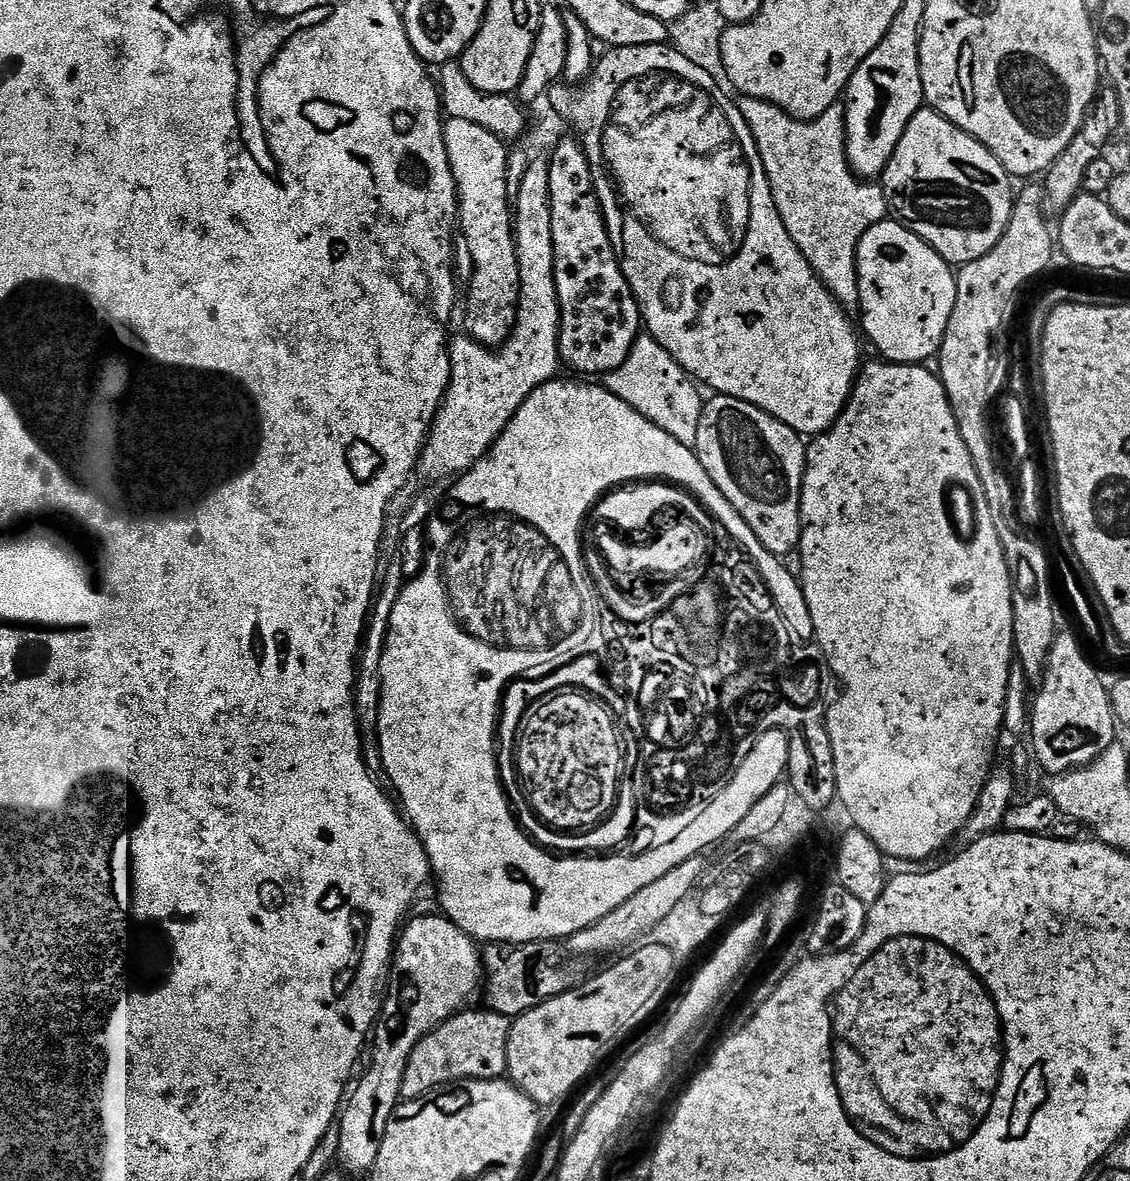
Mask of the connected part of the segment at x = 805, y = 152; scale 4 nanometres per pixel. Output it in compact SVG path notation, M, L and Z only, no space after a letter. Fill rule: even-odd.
M752 96L743 97L739 105L740 113L750 126L752 137L758 146L758 154L762 158L762 166L768 175L768 190L778 206L778 214L790 238L794 238L798 250L802 250L802 254L829 292L836 297L836 301L845 309L855 309L860 302L856 273L858 242L862 242L862 234L866 234L870 226L886 219L890 209L883 187L879 183L858 178L848 161L845 105L837 102L830 106L830 110L826 110L826 114L813 120L798 120L789 112L782 111L777 104L755 100Z

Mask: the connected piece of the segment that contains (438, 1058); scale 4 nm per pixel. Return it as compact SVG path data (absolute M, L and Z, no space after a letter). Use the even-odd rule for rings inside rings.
M472 1011L452 1016L418 1042L414 1054L410 1054L406 1078L402 1078L400 1095L404 1100L413 1100L459 1080L499 1080L507 1073L512 1020L497 1012Z

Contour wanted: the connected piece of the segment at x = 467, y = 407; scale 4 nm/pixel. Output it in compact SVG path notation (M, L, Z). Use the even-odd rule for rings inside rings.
M532 162L522 178L521 188L514 199L514 225L517 262L520 267L520 302L517 306L516 325L507 343L501 347L491 347L463 334L451 341L448 353L452 363L452 377L444 403L428 433L428 440L420 451L418 476L430 482L440 482L447 476L455 477L461 470L467 470L483 458L493 442L504 432L505 426L514 418L514 414L530 398L538 386L547 380L557 379L560 358L560 302L556 289L554 272L554 238L552 237L552 198L548 181L548 164Z

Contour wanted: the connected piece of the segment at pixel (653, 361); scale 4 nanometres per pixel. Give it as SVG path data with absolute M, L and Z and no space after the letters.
M651 334L637 336L636 345L630 350L626 362L622 362L622 366L607 373L606 387L609 392L622 398L622 402L638 410L638 414L654 422L654 426L666 430L666 434L670 434L686 447L695 449L698 422L702 418L705 397L700 397L701 389L697 381L689 376L688 371L680 365L679 361Z

